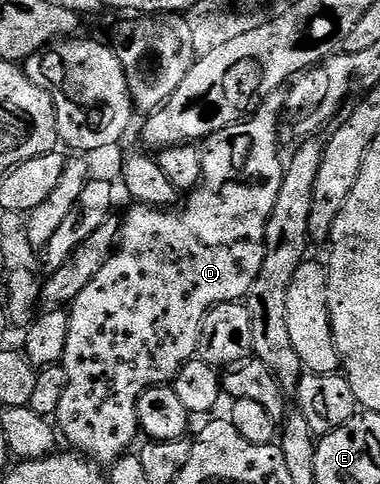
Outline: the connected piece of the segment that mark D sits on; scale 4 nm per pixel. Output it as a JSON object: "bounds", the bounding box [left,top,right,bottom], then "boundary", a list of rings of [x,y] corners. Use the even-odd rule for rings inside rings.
{"bounds":[53,93,285,464],"boundary":[[[282,93],[270,94],[254,114],[205,139],[201,146],[203,179],[186,195],[187,203],[183,207],[182,205],[178,208],[132,205],[127,219],[125,217],[122,219],[121,233],[113,253],[105,260],[101,270],[93,276],[93,280],[85,284],[81,296],[77,296],[75,301],[70,303],[67,315],[69,336],[65,339],[65,352],[61,363],[65,368],[67,387],[65,396],[61,396],[61,404],[57,404],[53,418],[57,423],[58,433],[62,437],[63,434],[67,437],[67,442],[71,445],[68,447],[72,451],[86,456],[96,464],[110,464],[128,453],[134,447],[131,445],[134,444],[135,437],[140,437],[141,434],[137,420],[139,397],[149,388],[174,383],[180,368],[198,355],[199,333],[203,327],[203,317],[217,304],[246,299],[249,288],[253,288],[253,280],[257,280],[257,272],[261,272],[261,264],[265,260],[265,228],[269,224],[273,204],[277,204],[277,192],[281,192],[281,180],[285,169],[285,158],[279,155],[279,117],[283,114],[283,97]]]}

